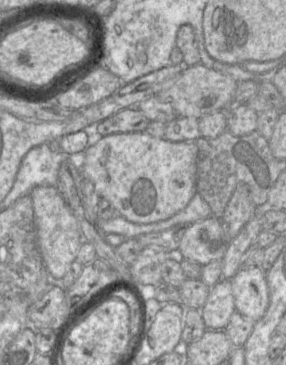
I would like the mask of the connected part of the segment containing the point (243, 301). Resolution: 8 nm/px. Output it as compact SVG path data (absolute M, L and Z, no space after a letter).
M241 268L231 278L236 311L253 321L261 319L269 305L266 272L261 268Z

